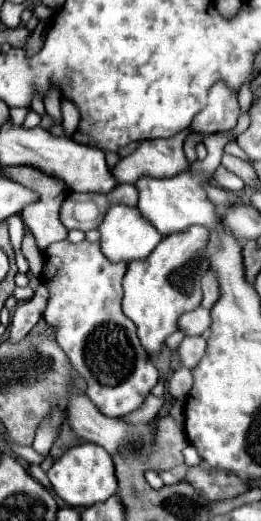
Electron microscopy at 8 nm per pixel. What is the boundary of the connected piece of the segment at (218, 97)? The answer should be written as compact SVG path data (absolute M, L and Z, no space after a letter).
M223 82L215 84L209 92L209 102L207 108L201 110L193 122L191 128L193 132L227 132L235 128L239 118L239 104L237 104L237 94L231 92Z

